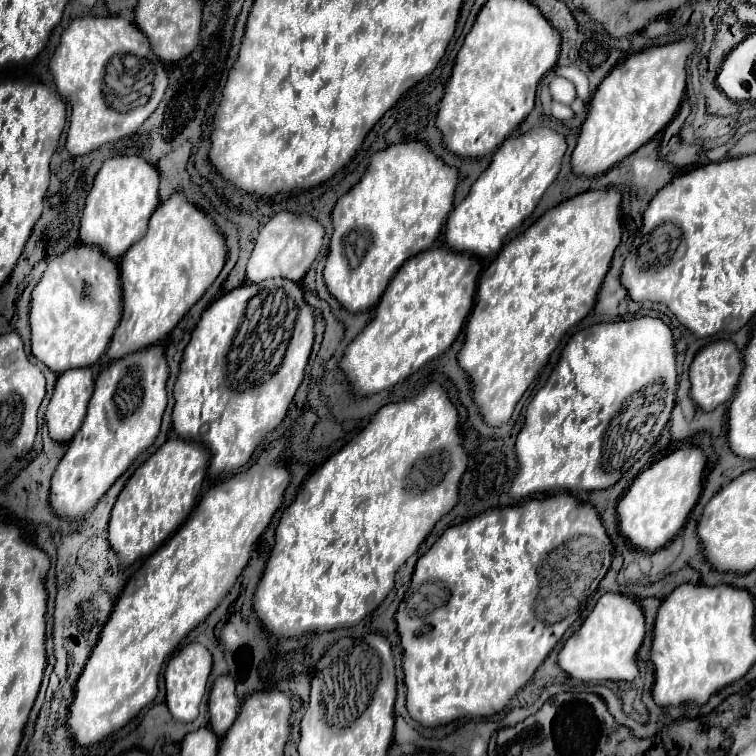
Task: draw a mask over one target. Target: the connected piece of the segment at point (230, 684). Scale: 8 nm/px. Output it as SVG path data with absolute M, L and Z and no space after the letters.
M230 675L218 677L214 681L214 687L210 691L208 709L210 709L210 725L218 737L224 737L230 725L234 723L238 715L240 701L236 697L236 685Z

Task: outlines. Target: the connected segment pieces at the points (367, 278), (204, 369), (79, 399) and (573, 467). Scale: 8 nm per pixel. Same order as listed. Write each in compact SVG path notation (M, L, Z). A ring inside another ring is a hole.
M422 141L376 151L362 179L336 201L332 211L334 233L324 267L330 295L352 313L374 307L398 267L426 251L440 235L454 207L456 183L458 171L430 153Z
M266 279L258 285L254 283L244 283L236 289L232 289L230 293L218 297L200 317L200 321L196 323L194 331L192 331L192 339L190 343L186 345L184 349L184 357L182 357L182 363L180 363L180 373L178 373L178 379L176 379L176 385L174 385L174 399L176 399L176 405L174 405L174 413L172 413L172 427L174 431L178 433L178 437L182 439L194 439L198 443L204 443L208 447L208 451L212 453L212 459L210 459L210 467L208 467L208 473L210 475L218 475L218 473L228 473L232 469L238 469L242 465L246 465L254 451L258 449L258 445L284 421L286 413L288 413L288 407L304 379L304 369L308 365L308 357L312 353L312 343L314 343L314 315L312 315L312 309L308 307L308 303L304 301L304 293L302 293L302 287L294 281L286 281L286 279Z
M90 367L70 369L56 381L54 395L46 407L46 425L50 437L68 443L86 417L86 407L94 391L94 373Z
M658 317L598 323L578 331L564 347L556 369L534 395L526 421L516 439L518 473L512 481L514 499L538 491L598 491L612 487L658 439L670 419L678 387L674 339L670 327Z

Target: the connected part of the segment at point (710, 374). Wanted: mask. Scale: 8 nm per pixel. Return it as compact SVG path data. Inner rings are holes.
M718 339L706 345L704 349L698 351L690 365L690 397L692 401L704 409L704 411L714 411L720 403L728 403L736 391L736 383L742 373L742 357L738 347L732 341Z

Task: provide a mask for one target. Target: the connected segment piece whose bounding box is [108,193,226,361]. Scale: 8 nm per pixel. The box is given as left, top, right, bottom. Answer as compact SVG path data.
M182 193L172 195L166 203L152 213L146 235L134 243L120 263L120 281L122 281L122 321L114 331L114 337L108 347L110 361L122 359L128 353L136 353L138 349L146 349L146 345L162 343L166 335L180 323L180 319L188 313L188 309L206 293L206 289L214 283L222 265L226 261L226 243L214 221L206 217L198 207L194 207Z

